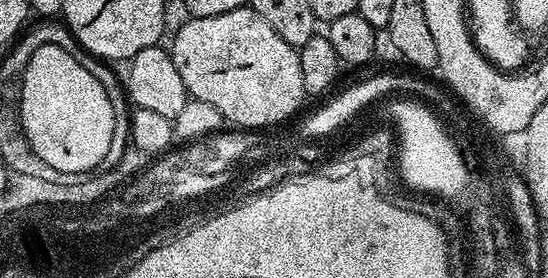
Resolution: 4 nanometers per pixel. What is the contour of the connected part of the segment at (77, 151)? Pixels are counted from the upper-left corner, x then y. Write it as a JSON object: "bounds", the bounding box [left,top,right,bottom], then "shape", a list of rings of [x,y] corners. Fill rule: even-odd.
{"bounds":[18,45,114,170],"shape":[[[58,45],[34,49],[18,80],[19,87],[18,123],[23,138],[46,166],[81,170],[103,164],[114,132],[114,112],[98,79],[78,65],[73,52],[58,49]]]}

